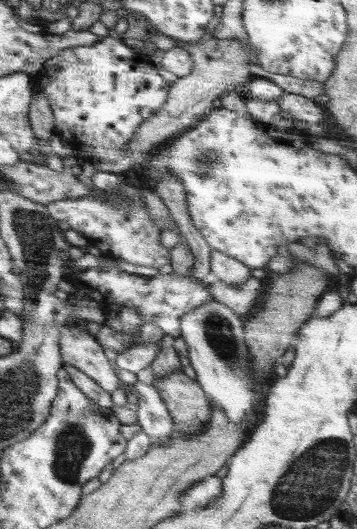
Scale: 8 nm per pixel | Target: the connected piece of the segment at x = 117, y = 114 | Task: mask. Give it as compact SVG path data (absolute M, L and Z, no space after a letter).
M107 36L98 43L70 47L47 59L37 74L37 86L47 95L48 103L55 119L55 135L67 141L75 154L86 160L116 161L125 157L125 145L131 140L138 126L151 118L167 100L171 84L164 81L158 69L145 53L137 53L119 37Z

